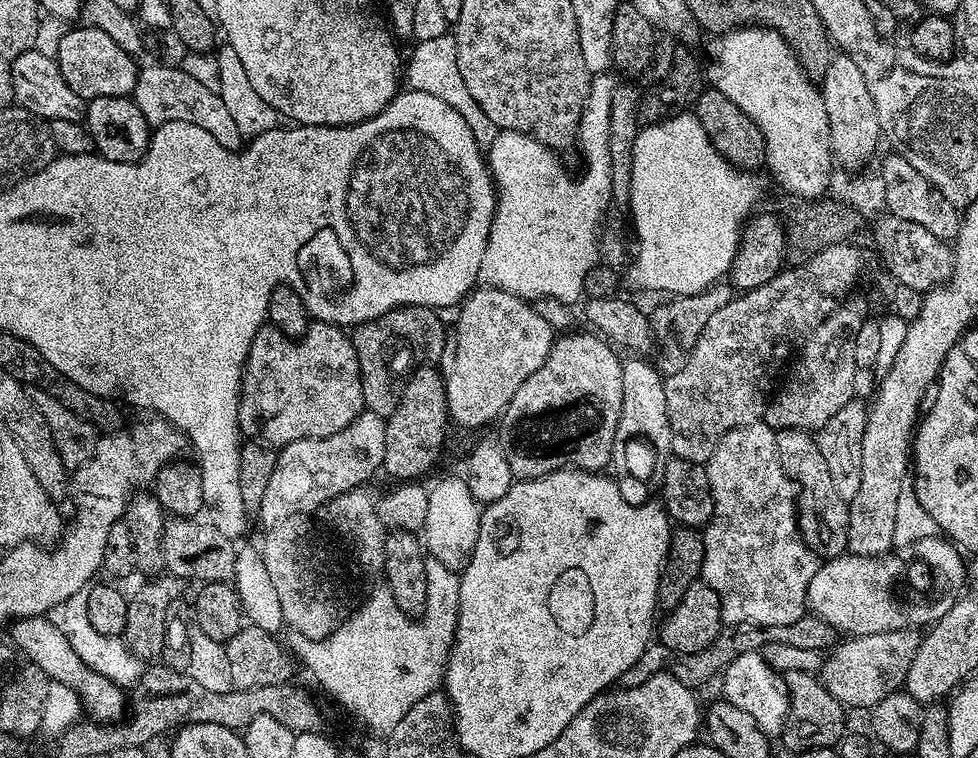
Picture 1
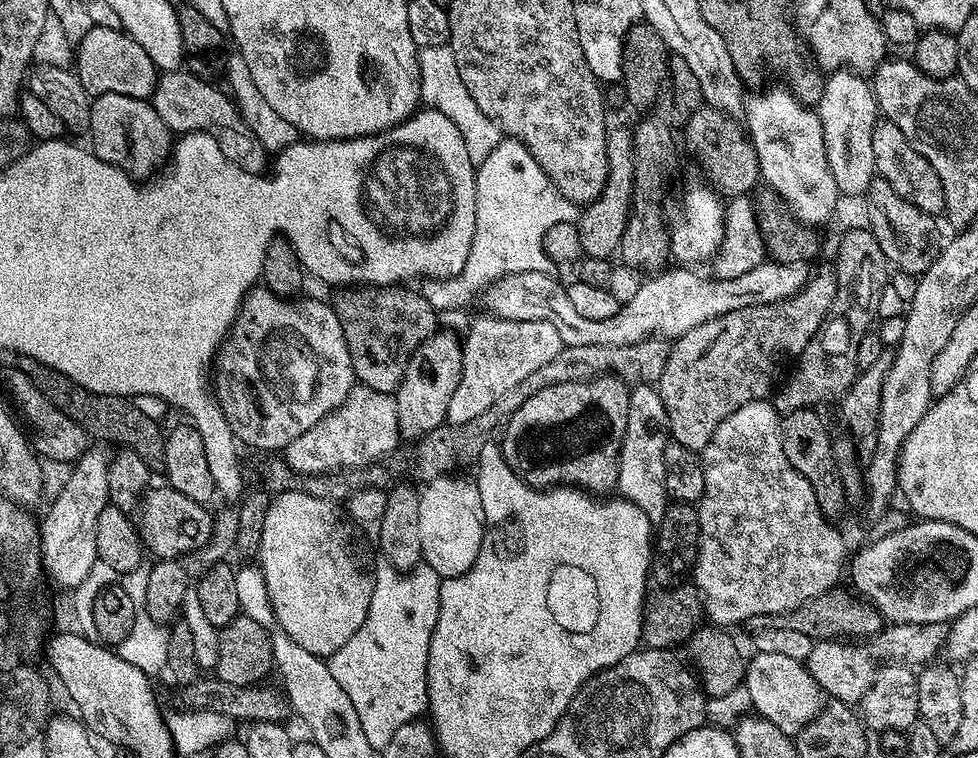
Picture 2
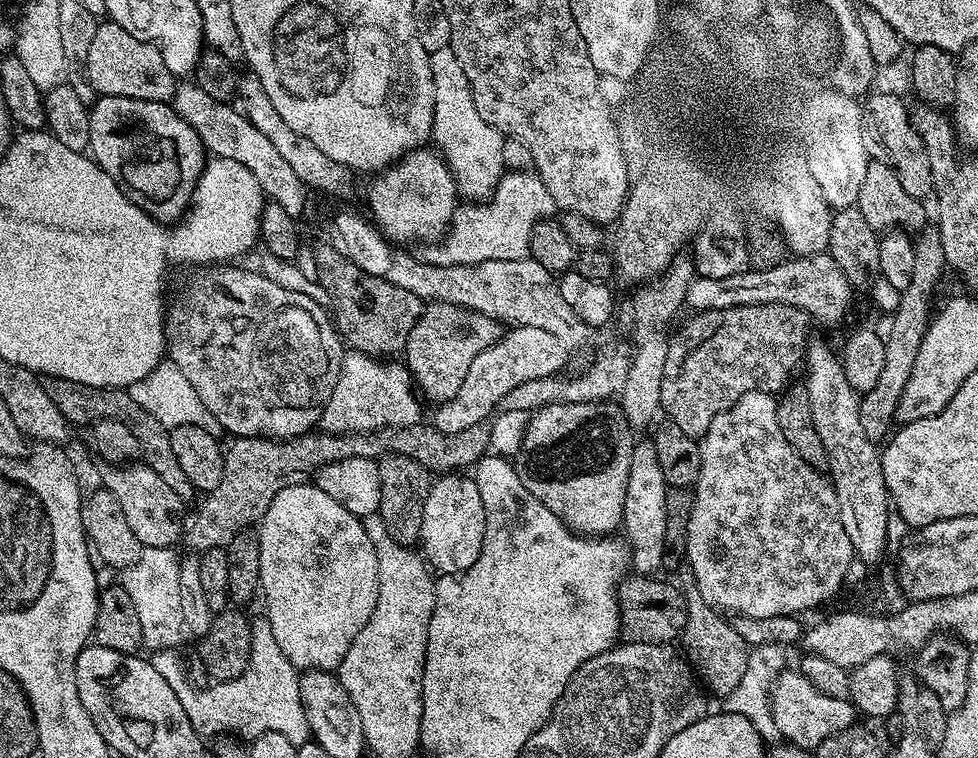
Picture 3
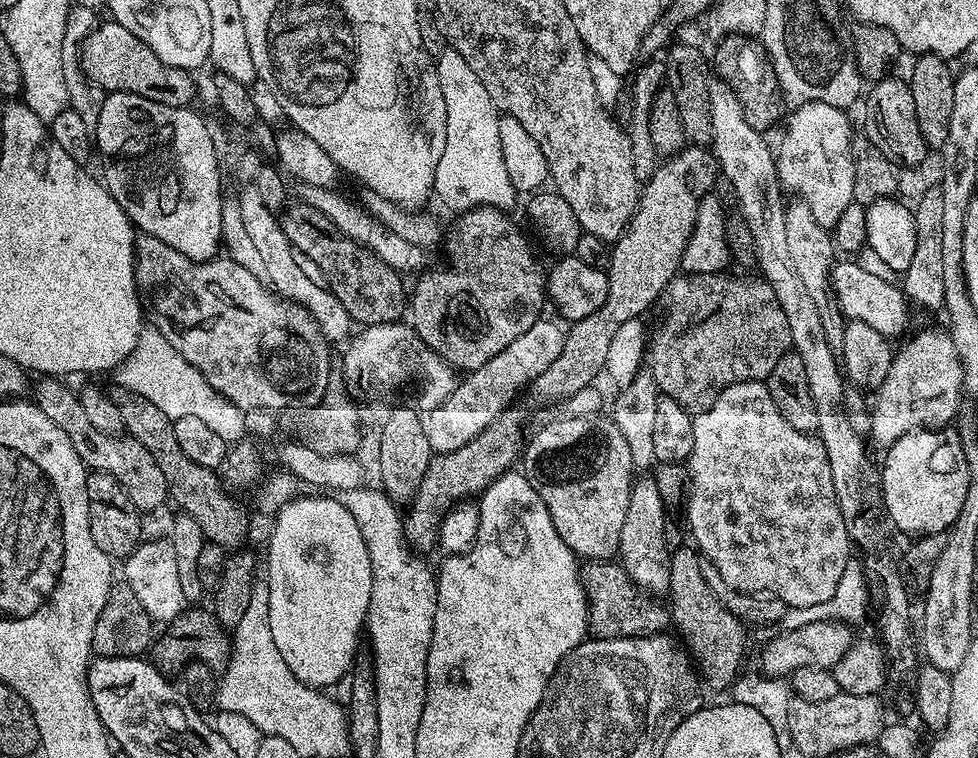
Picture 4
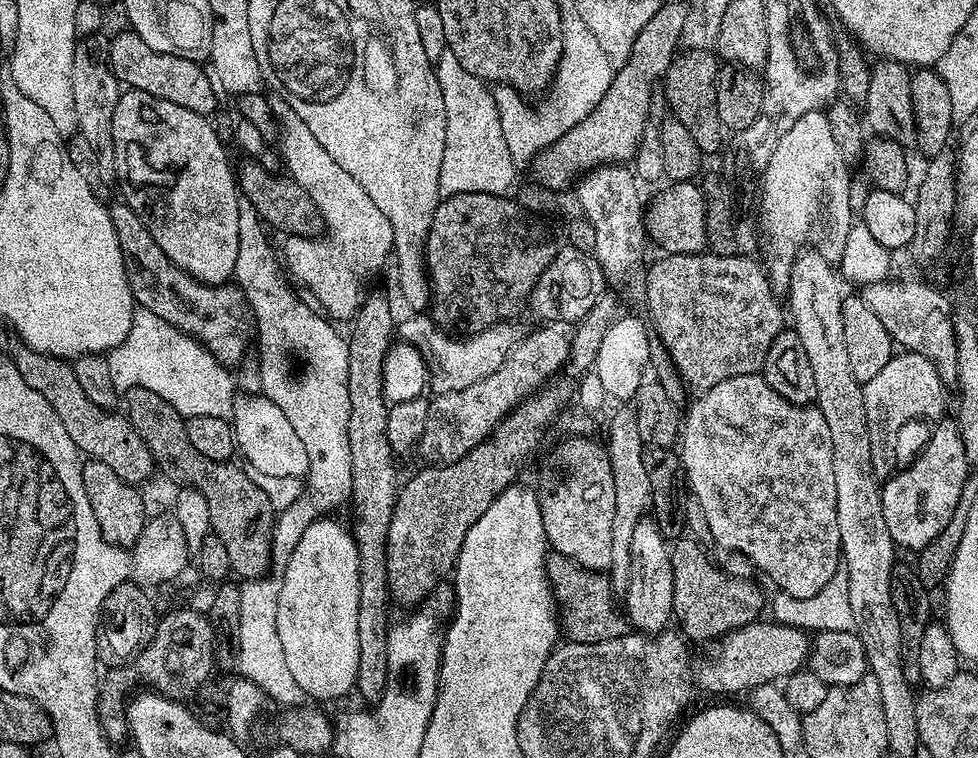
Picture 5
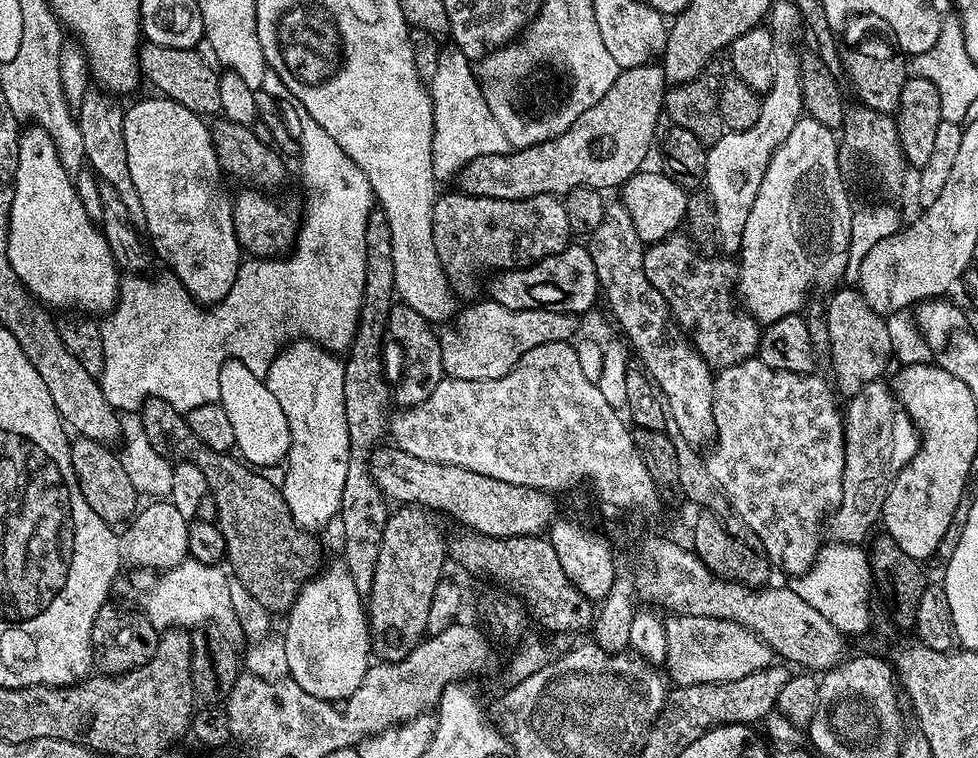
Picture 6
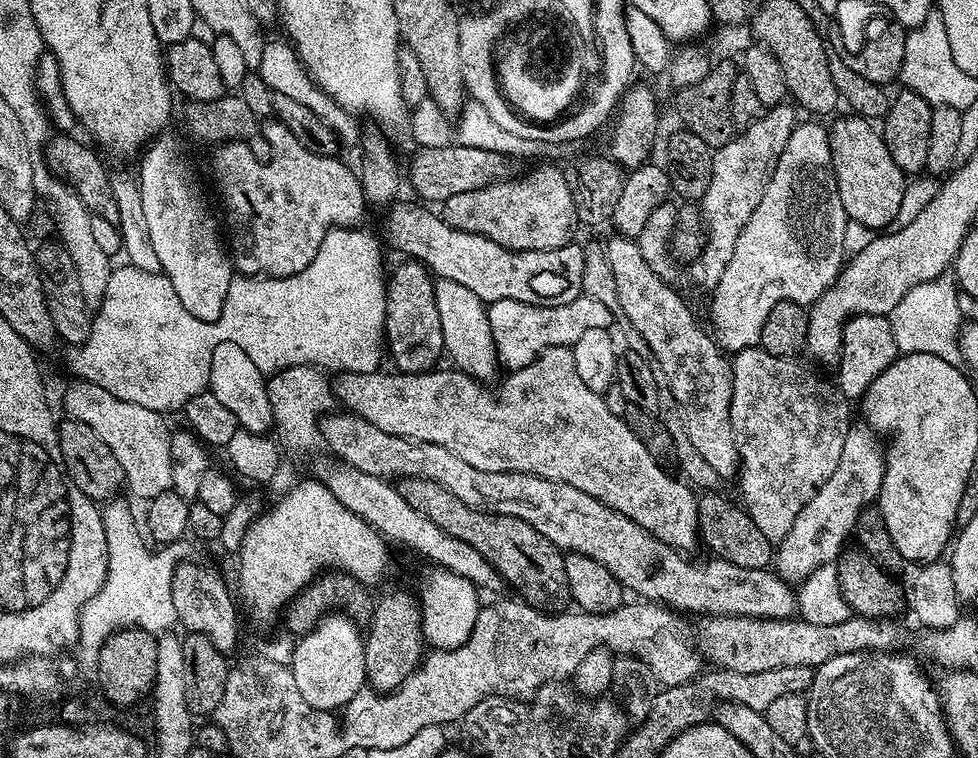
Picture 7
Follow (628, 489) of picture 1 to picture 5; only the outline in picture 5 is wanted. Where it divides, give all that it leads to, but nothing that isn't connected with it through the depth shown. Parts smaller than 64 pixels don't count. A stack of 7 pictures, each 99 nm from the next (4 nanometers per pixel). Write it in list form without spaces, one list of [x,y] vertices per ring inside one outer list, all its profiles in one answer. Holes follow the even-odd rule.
[[[646,518],[634,526],[634,542],[630,542],[630,586],[622,596],[622,608],[631,627],[640,634],[655,634],[669,627],[668,619],[673,619],[674,570],[671,569],[669,541],[664,539],[655,519]]]

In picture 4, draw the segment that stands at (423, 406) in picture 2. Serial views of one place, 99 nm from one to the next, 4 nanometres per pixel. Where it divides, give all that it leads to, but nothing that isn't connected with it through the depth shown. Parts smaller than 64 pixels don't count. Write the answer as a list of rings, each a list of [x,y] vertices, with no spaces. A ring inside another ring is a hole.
[[[479,207],[470,209],[468,212],[461,212],[455,218],[456,225],[452,229],[447,229],[446,242],[448,238],[448,260],[452,265],[449,268],[436,268],[433,272],[429,270],[423,271],[416,284],[416,289],[410,292],[410,323],[416,335],[431,352],[435,352],[437,356],[441,356],[447,364],[451,364],[453,369],[459,370],[461,373],[470,374],[476,368],[481,368],[486,362],[490,362],[490,358],[494,358],[494,354],[498,354],[502,350],[506,350],[506,346],[510,346],[510,342],[514,342],[514,338],[522,338],[522,334],[526,334],[526,330],[530,330],[530,326],[534,326],[536,321],[541,319],[540,312],[546,308],[546,272],[540,269],[540,264],[536,261],[536,256],[532,253],[532,248],[528,245],[528,240],[512,225],[511,215],[507,211],[500,211],[497,208]]]

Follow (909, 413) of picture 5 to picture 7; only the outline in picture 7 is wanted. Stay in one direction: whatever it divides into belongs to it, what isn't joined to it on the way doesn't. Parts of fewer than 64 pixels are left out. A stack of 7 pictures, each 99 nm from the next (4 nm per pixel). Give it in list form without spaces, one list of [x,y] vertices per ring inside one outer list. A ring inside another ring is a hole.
[[[853,423],[849,427],[834,474],[830,474],[814,498],[802,506],[798,518],[794,518],[790,534],[786,534],[786,538],[779,541],[775,549],[774,571],[787,584],[799,585],[819,567],[832,564],[845,551],[844,539],[855,533],[860,512],[880,495],[886,448],[872,437],[870,429],[863,428],[868,426],[859,423]]]

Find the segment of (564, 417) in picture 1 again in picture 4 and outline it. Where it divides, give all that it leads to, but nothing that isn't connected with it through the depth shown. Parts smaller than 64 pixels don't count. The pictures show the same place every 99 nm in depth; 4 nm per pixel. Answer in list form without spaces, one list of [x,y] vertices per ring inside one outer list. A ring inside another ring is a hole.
[[[610,418],[557,419],[529,444],[527,441],[522,452],[523,474],[550,510],[554,530],[573,554],[588,562],[611,561],[620,551],[622,525],[634,483],[630,448],[622,438],[622,430]]]

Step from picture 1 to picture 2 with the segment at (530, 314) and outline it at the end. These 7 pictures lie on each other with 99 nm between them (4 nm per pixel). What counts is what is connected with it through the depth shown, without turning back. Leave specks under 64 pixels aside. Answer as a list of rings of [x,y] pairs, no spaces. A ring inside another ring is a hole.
[[[483,314],[468,328],[468,337],[463,337],[464,361],[462,362],[462,378],[458,382],[458,390],[454,390],[454,398],[450,398],[450,410],[447,423],[462,424],[478,418],[478,414],[486,414],[504,392],[514,390],[522,378],[534,374],[534,370],[542,370],[552,361],[560,349],[565,347],[562,338],[558,338],[558,330],[550,326],[550,322],[514,322],[501,316]]]

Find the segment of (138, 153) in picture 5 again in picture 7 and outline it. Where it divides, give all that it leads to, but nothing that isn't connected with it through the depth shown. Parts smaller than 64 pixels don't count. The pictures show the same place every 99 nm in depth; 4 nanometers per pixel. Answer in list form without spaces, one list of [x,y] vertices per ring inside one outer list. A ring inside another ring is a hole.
[[[168,135],[157,136],[139,157],[138,183],[142,211],[146,214],[150,243],[158,254],[160,271],[170,278],[174,294],[178,294],[182,306],[186,306],[194,318],[202,318],[202,322],[214,322],[222,314],[222,306],[234,275],[234,265],[222,239],[221,225],[218,220],[216,225],[211,210],[204,205],[204,196],[192,173],[192,164],[184,153],[183,142],[176,136]]]

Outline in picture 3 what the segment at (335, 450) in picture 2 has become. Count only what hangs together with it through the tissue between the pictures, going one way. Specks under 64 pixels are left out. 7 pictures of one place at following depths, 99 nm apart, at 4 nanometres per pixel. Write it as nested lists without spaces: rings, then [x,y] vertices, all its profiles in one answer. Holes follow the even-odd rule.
[[[345,351],[334,394],[330,394],[330,402],[322,410],[319,427],[333,434],[351,434],[409,428],[421,423],[422,400],[414,387],[412,373],[403,363],[392,363],[396,362],[367,356],[365,352]]]

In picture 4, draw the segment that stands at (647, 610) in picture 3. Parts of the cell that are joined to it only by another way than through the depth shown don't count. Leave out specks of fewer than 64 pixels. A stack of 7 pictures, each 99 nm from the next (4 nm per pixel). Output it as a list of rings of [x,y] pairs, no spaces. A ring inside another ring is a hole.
[[[588,562],[581,567],[580,581],[584,587],[584,593],[588,596],[588,631],[597,640],[617,640],[618,638],[638,638],[639,636],[658,636],[665,631],[666,626],[670,624],[669,605],[662,602],[659,604],[659,599],[653,598],[649,593],[640,591],[640,588],[632,581],[630,574],[626,574],[624,565],[619,562]]]

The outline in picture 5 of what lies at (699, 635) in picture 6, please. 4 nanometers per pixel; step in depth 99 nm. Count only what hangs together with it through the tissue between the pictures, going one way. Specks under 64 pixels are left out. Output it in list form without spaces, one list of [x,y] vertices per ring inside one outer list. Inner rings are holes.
[[[755,622],[729,632],[715,646],[716,653],[704,660],[694,672],[694,680],[708,692],[744,692],[751,694],[763,684],[783,682],[807,665],[810,636],[791,623],[762,624]]]

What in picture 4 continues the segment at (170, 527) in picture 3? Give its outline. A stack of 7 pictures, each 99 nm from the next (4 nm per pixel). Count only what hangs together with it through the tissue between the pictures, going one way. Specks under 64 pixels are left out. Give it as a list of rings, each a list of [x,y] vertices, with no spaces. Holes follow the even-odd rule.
[[[45,376],[37,381],[37,384],[36,381],[34,384],[34,392],[36,388],[34,403],[40,407],[42,414],[46,414],[46,418],[51,418],[66,433],[66,438],[70,438],[74,450],[78,450],[78,458],[82,458],[82,462],[92,472],[105,472],[113,476],[124,487],[130,502],[141,514],[162,507],[164,500],[166,504],[169,499],[166,474],[162,474],[162,466],[154,462],[154,454],[150,454],[150,450],[146,450],[142,442],[127,434],[121,436],[102,434],[102,430],[98,430],[86,418],[86,410],[82,410],[79,395],[75,391],[71,392],[64,385],[67,383],[63,379]]]

